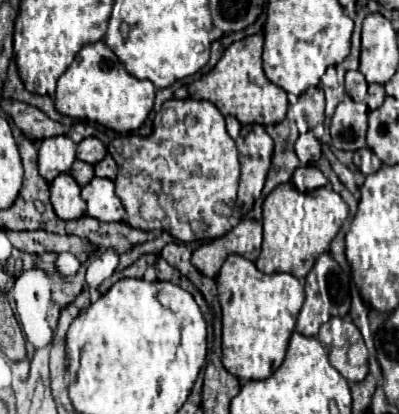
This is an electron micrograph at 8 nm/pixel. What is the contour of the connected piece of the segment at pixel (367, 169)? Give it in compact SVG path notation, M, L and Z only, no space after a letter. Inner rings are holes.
M368 147L357 150L353 156L355 166L365 175L374 173L380 168L380 160Z

